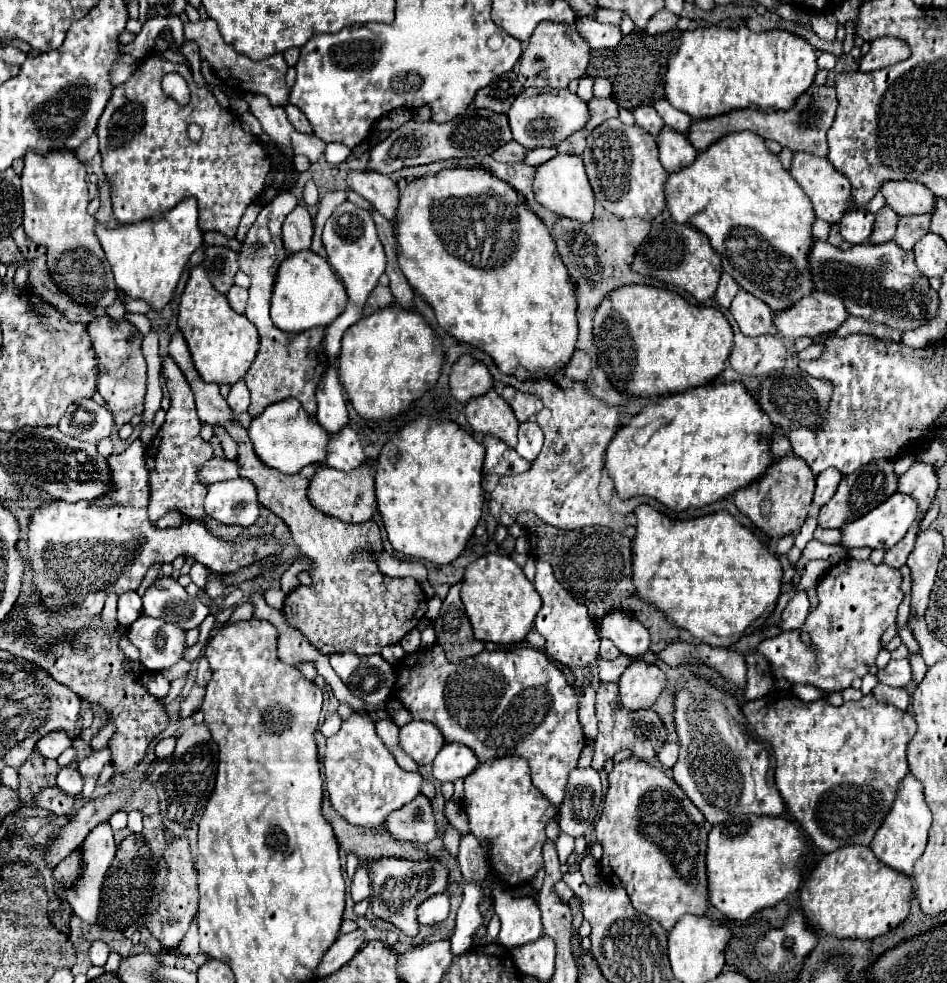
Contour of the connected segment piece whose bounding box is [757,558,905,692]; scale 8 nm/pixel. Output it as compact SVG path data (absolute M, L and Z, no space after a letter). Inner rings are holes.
M853 558L841 560L818 583L819 606L811 612L805 624L799 630L783 632L777 638L763 640L757 652L767 658L771 674L777 680L783 678L791 684L811 684L825 692L839 692L843 688L849 688L855 678L863 678L869 672L869 668L875 666L875 658L879 654L879 638L889 626L895 624L899 604L905 598L901 590L901 582L903 582L901 572L885 564L875 566L871 560L853 560ZM803 634L811 638L811 644L817 648L817 654L809 650L807 642L803 640Z

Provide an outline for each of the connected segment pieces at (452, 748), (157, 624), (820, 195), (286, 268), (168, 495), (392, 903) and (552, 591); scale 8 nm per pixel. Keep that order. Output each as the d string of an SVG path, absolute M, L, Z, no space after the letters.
M445 744L433 760L431 774L439 782L453 782L457 778L465 778L467 774L471 774L477 764L477 756L465 744Z
M139 616L129 628L129 640L139 650L139 662L149 672L161 672L177 664L185 648L185 632L175 624Z
M795 154L791 160L791 168L789 174L795 178L795 182L799 182L799 186L803 188L803 192L809 196L813 210L815 210L815 218L825 220L829 224L837 224L841 220L841 216L849 210L849 180L839 174L825 156L815 156L815 154Z
M307 250L291 254L283 260L271 298L271 318L283 332L299 334L311 330L313 326L329 326L337 316L343 314L345 306L345 286L339 282L325 258Z
M167 356L163 360L163 374L165 374L165 384L171 396L171 408L167 410L167 420L161 426L161 430L157 432L157 436L153 438L151 444L159 444L155 456L153 456L153 464L149 468L149 520L153 524L157 524L157 520L169 512L179 512L183 514L187 520L201 520L207 530L227 542L235 542L237 536L243 532L241 526L225 526L221 522L213 522L213 518L205 516L205 508L203 508L203 500L205 500L205 490L207 486L197 478L197 470L201 470L201 466L205 462L209 462L211 458L215 458L213 454L213 446L201 438L201 420L197 418L197 408L193 402L193 392L189 390L189 384L185 382L185 376L181 374L179 366Z
M381 858L373 864L365 864L371 872L373 882L373 914L393 922L397 928L401 928L407 936L417 936L417 920L413 918L413 910L429 896L441 894L447 890L449 884L449 864L443 858L427 858L427 860L409 860L409 858Z
M537 560L537 574L533 580L537 592L541 594L543 606L541 612L535 618L537 632L547 640L545 654L567 666L575 678L575 694L579 698L579 722L583 726L583 732L589 740L597 736L597 718L595 718L595 690L601 684L599 682L599 634L595 630L595 624L583 604L571 598L571 594L555 580L551 564Z

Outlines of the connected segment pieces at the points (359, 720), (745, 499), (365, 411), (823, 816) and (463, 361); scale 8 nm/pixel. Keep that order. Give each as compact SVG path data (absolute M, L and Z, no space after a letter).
M353 714L343 722L341 730L327 740L327 754L323 760L325 784L333 808L351 824L365 830L381 830L391 812L409 804L421 794L423 774L403 770L387 746L379 740L369 716Z
M795 454L777 458L775 464L765 472L759 482L735 494L735 506L745 514L757 528L761 528L769 538L783 538L797 532L805 518L815 492L815 476L809 466Z
M395 304L359 320L345 332L339 380L363 420L391 420L437 384L443 356L441 338L431 326L417 312Z
M775 692L745 702L741 710L747 720L749 736L771 746L775 754L775 784L785 802L787 814L803 828L815 848L829 854L849 844L869 846L895 802L897 786L905 774L909 774L907 746L917 730L915 718L891 704L879 704L871 696L835 708L823 700L801 702L793 692Z
M465 354L451 368L449 388L459 402L469 402L493 388L493 376L483 362Z

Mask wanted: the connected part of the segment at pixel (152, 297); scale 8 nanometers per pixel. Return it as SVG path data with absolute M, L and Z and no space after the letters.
M185 198L185 202L179 202L173 210L133 226L119 226L115 230L95 226L95 234L111 264L117 288L131 298L145 300L153 310L163 310L169 304L191 254L203 248L195 198Z

